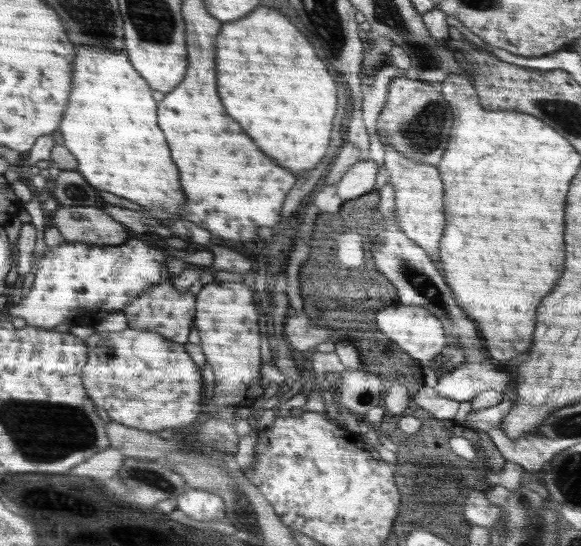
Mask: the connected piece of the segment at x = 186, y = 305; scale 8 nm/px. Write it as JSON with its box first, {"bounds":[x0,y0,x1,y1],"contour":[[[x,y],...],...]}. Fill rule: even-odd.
{"bounds":[124,280,194,344],"contour":[[[172,280],[160,281],[144,290],[140,297],[128,302],[124,306],[124,317],[128,321],[128,327],[132,329],[150,329],[152,332],[158,332],[162,337],[172,337],[172,341],[180,341],[184,344],[194,325],[194,295],[190,290],[186,293],[176,290]]]}

